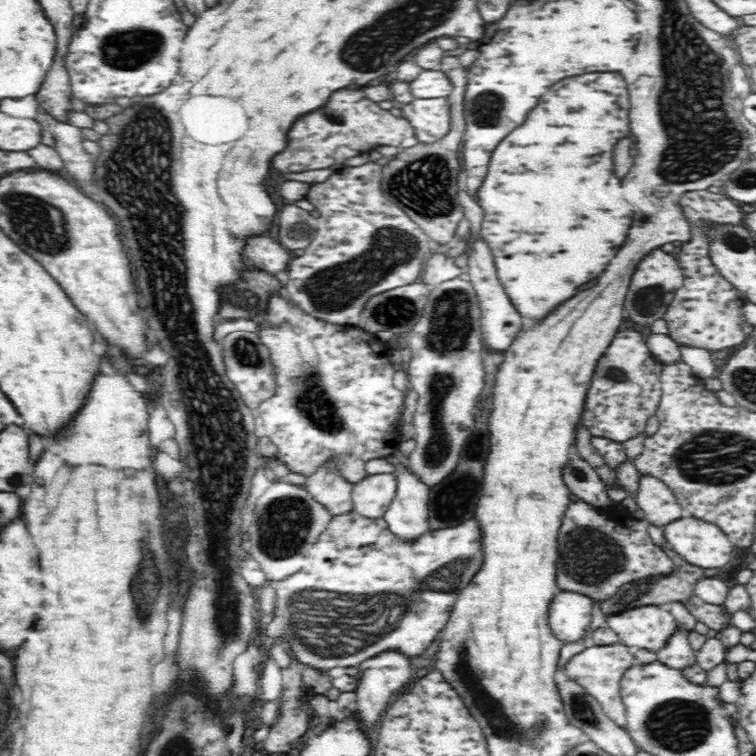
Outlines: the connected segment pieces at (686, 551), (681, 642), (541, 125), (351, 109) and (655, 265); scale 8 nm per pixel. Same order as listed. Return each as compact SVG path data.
M684 516L671 522L662 528L662 536L670 542L670 546L684 560L700 568L724 568L732 556L734 556L734 545L730 542L728 535L718 526L711 522L700 520L692 516Z
M680 630L669 638L668 645L657 652L657 662L666 665L669 669L690 668L697 663L695 650L688 643L688 633Z
M592 72L566 78L556 82L540 98L538 106L530 110L526 122L508 134L492 152L490 170L484 184L476 190L478 194L474 194L484 210L477 245L486 244L490 249L498 280L525 320L543 318L542 314L546 316L554 311L558 302L576 294L580 284L598 278L628 234L628 204L622 198L620 180L612 172L614 140L630 134L628 110L628 88L620 74Z
M338 90L326 108L308 114L302 118L302 122L298 122L298 126L294 126L294 130L290 130L290 146L278 154L278 158L274 158L274 168L280 172L330 168L382 144L407 149L418 145L418 141L414 140L414 133L404 117L393 116L388 110L380 108L378 103L368 100L364 90Z
M662 249L650 250L644 260L638 264L632 282L630 282L630 290L626 292L623 311L626 318L632 321L636 326L651 326L658 318L663 318L662 314L666 312L670 305L672 298L674 298L674 291L682 286L683 272L677 260L662 251Z

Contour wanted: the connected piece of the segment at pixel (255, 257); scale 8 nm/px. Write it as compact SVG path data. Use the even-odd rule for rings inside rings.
M274 234L252 238L244 250L248 267L272 276L287 270L292 257L293 254L282 247Z

